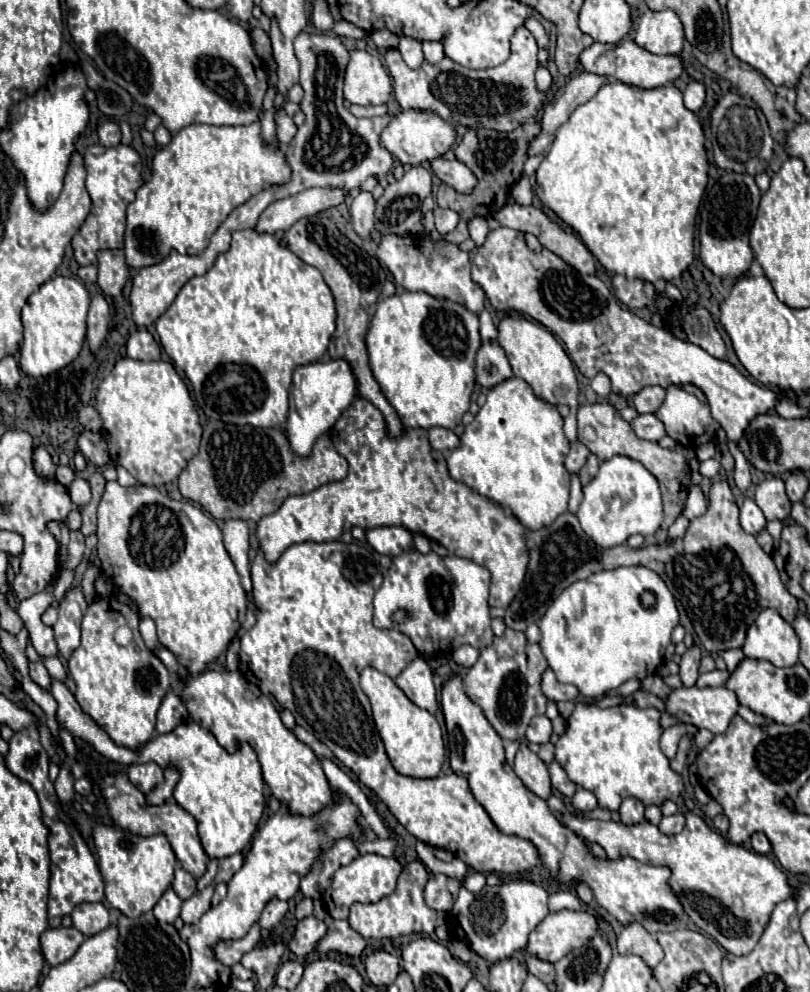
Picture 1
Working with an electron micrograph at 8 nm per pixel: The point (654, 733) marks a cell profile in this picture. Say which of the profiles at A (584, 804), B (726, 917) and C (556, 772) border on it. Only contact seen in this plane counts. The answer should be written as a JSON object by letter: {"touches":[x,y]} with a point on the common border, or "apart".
{"A":{"touches":[591,793]},"B":{"touches":[608,809]},"C":{"touches":[565,772]}}

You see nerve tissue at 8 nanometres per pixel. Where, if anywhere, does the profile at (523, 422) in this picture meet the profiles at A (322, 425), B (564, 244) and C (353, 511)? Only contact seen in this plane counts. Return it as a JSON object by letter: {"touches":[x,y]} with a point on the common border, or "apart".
{"A":"apart","B":"apart","C":{"touches":[470,487]}}

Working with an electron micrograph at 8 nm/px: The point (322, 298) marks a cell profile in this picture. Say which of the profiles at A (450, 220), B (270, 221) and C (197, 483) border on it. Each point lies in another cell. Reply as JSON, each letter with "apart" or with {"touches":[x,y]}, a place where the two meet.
{"A":"apart","B":{"touches":[267,231]},"C":{"touches":[244,425]}}

